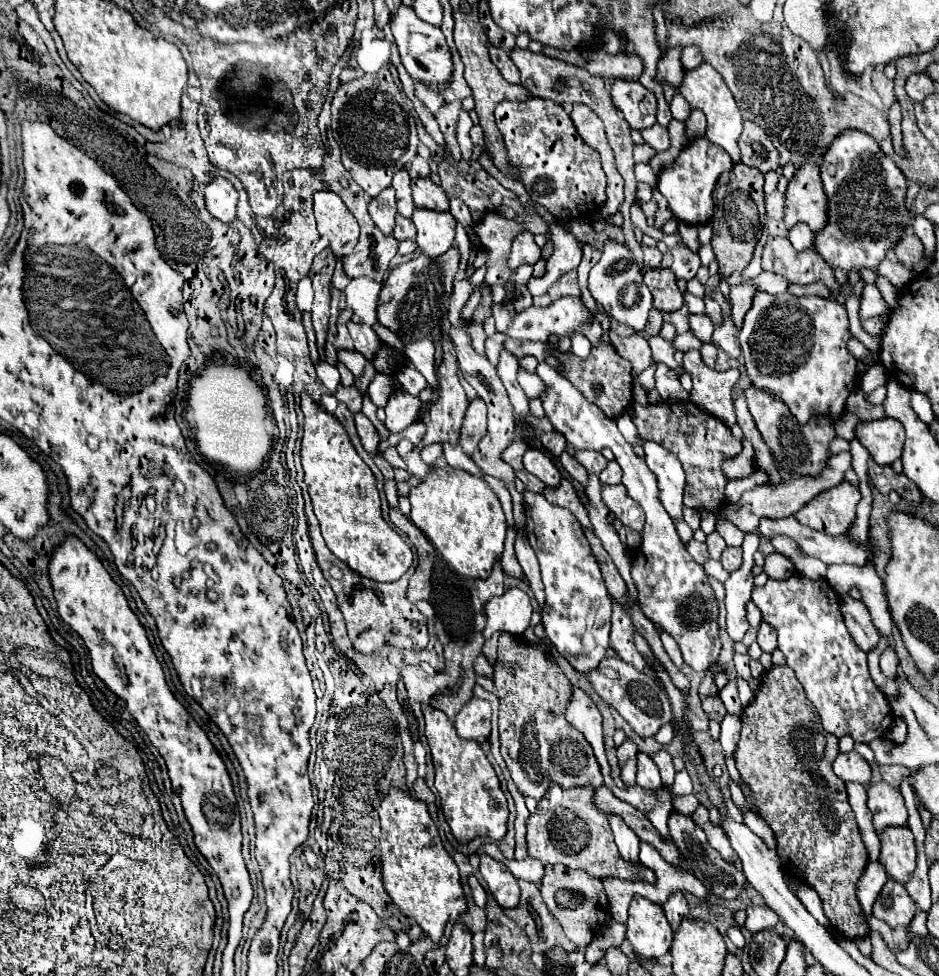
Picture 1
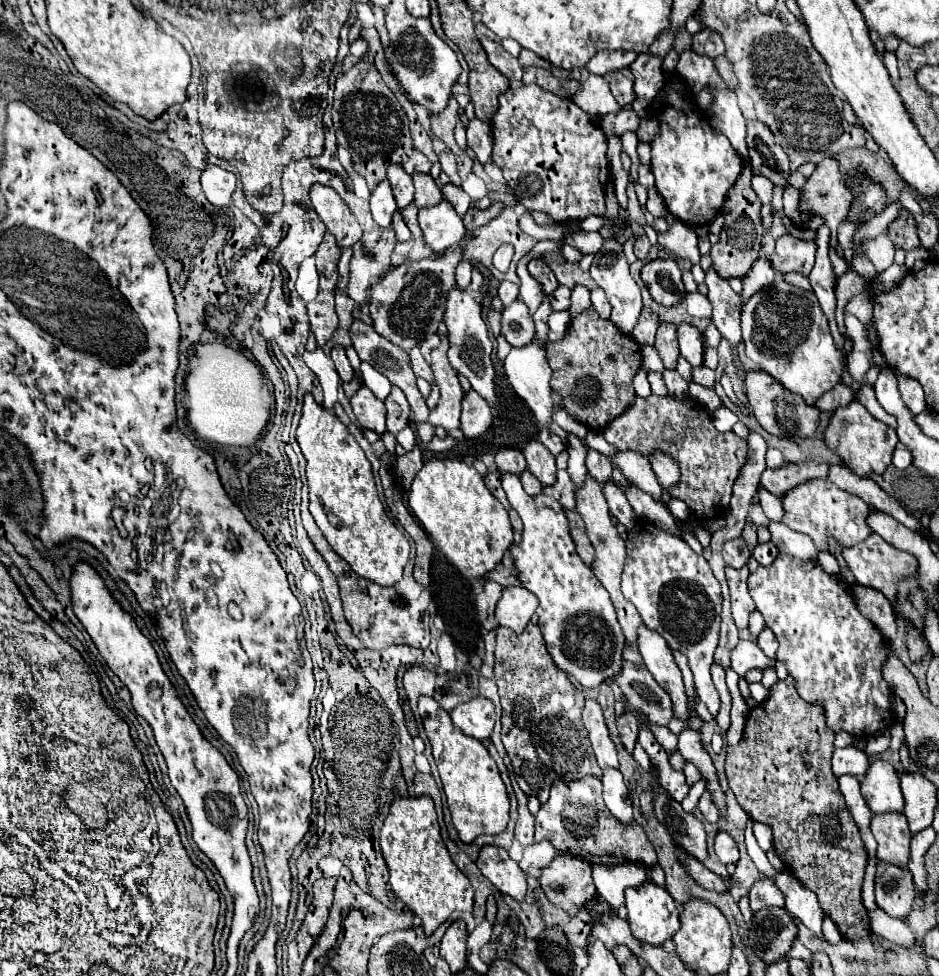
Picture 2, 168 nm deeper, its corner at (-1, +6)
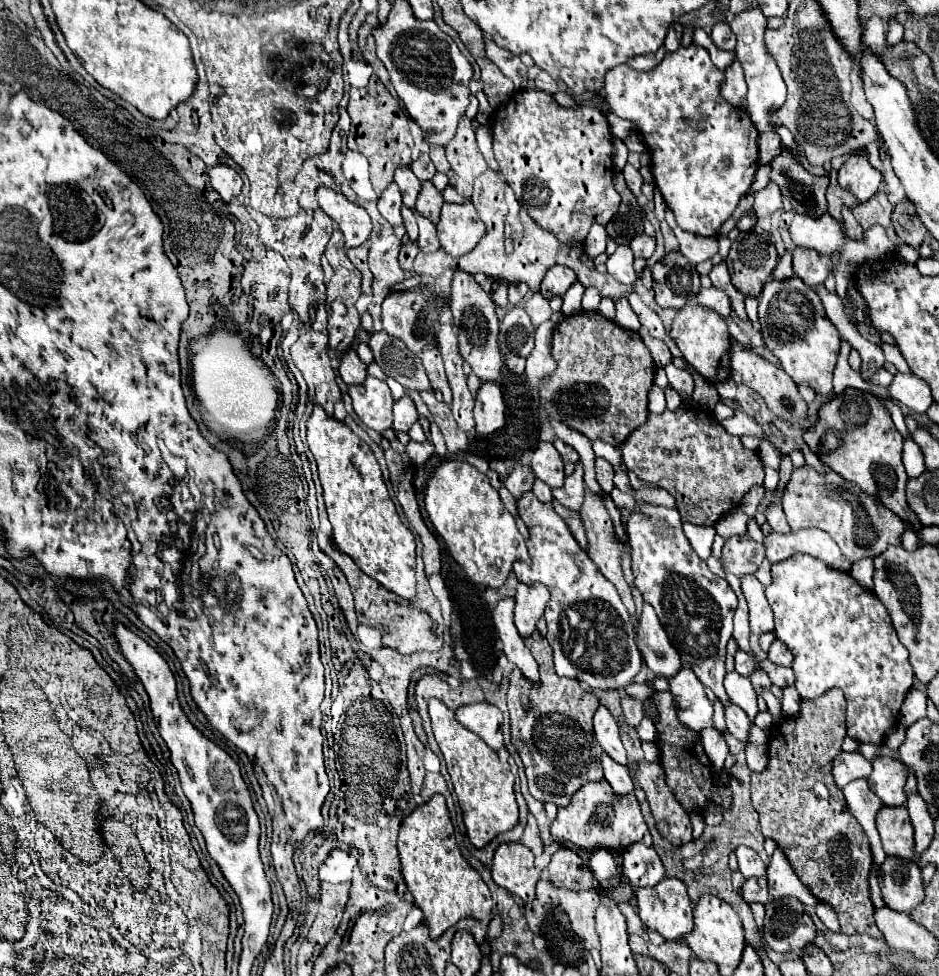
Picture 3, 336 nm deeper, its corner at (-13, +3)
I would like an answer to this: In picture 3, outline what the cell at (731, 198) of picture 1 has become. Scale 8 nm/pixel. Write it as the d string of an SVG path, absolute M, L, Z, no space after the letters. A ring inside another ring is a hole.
M753 226L749 232L739 232L725 262L733 286L745 296L759 296L777 264L777 252L767 232L761 226Z

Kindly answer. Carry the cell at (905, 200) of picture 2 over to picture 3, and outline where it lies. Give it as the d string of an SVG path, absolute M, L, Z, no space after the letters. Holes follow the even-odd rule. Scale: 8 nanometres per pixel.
M872 142L868 144L865 149L871 165L883 173L883 165L880 158L879 150L877 148L879 148L878 144L876 142Z

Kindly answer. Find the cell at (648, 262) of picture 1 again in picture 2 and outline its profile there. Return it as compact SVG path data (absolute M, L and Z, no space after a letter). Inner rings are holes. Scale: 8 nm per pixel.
M645 235L635 239L635 255L637 255L637 259L645 261L645 257L647 257L647 253L649 253L649 249L651 249L651 243L649 243L649 239L647 239Z

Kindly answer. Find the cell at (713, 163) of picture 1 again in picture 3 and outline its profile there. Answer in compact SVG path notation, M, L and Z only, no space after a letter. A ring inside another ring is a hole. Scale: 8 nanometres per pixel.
M691 44L691 48L681 46L677 52L667 54L647 72L637 72L627 64L619 64L605 74L605 96L611 112L635 124L637 132L649 146L653 162L651 170L667 206L673 210L677 224L697 236L715 236L719 232L721 224L735 212L739 200L749 192L759 168L759 132L753 128L745 110L725 102L719 94L721 82L723 72L715 68L709 52L695 44Z

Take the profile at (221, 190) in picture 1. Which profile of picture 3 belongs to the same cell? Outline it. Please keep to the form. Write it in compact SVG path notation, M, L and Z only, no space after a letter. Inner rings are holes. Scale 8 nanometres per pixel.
M215 166L209 170L209 178L211 178L211 186L219 192L219 196L223 198L223 202L231 202L243 188L243 180L239 176L237 170L233 170L231 166Z

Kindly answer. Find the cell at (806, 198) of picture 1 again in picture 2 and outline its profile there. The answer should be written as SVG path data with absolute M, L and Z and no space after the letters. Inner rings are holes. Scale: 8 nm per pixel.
M827 157L821 165L817 165L815 173L807 179L801 189L801 213L811 217L811 211L825 219L831 231L830 245L836 248L837 227L849 213L849 205L853 205L853 193L845 189L845 181L841 181L843 173L839 169L837 159Z

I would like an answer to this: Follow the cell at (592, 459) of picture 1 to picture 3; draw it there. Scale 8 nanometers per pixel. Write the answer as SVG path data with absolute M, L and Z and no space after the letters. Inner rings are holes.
M595 458L595 472L597 472L597 482L601 490L609 492L613 488L613 476L615 476L613 466L603 458Z

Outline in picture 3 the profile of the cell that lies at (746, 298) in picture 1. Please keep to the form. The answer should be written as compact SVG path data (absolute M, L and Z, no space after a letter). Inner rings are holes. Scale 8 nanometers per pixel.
M783 254L771 274L773 280L785 280L785 278L791 278L793 276L793 268L791 268L791 254Z

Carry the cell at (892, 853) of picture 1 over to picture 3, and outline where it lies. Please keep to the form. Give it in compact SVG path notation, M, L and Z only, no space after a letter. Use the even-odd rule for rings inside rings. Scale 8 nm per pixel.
M883 806L877 814L877 830L887 856L915 860L913 826L905 806Z

